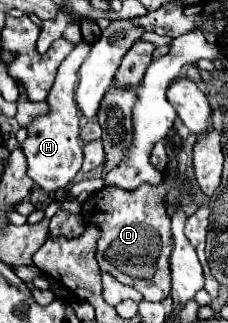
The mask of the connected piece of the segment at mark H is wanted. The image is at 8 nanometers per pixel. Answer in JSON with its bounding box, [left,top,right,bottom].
[21,41,91,193]

